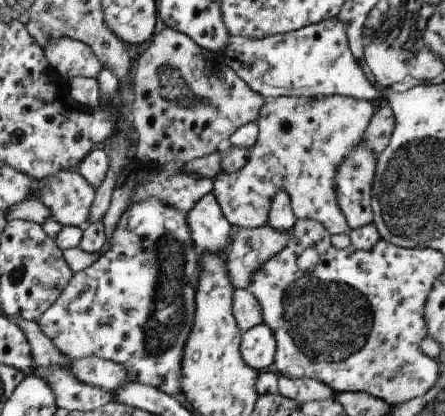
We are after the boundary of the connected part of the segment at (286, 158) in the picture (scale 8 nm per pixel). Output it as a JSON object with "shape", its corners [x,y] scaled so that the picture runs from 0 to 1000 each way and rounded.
{"shape":[[[746,228],[728,236],[634,231],[593,248],[580,286],[575,344],[560,358],[557,387],[526,416],[494,413],[479,435],[479,464],[499,517],[524,548],[578,548],[600,541],[607,488],[625,454],[647,469],[649,493],[665,529],[706,526],[728,543],[739,565],[784,560],[769,507],[753,488],[751,421],[769,382],[816,339],[818,313],[843,269],[838,243]]]}

